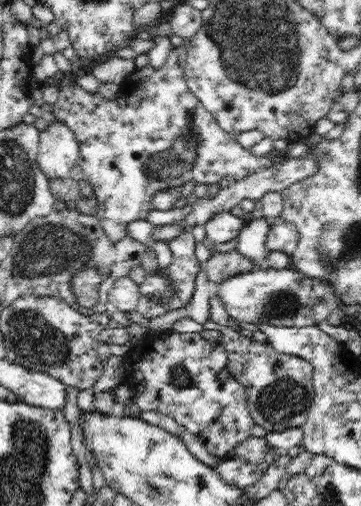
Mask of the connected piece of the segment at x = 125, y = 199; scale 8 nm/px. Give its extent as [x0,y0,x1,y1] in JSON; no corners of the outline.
[51,48,280,245]

